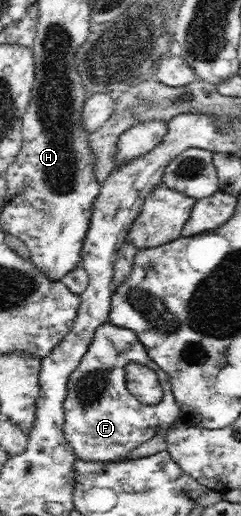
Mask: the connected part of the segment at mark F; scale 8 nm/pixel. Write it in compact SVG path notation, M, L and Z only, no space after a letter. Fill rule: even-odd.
M109 321L95 329L92 343L90 343L88 351L82 357L78 367L70 374L67 386L67 396L63 403L65 415L63 431L65 439L73 448L77 459L92 462L112 462L124 459L132 450L151 440L162 429L169 428L179 418L180 408L176 403L168 374L150 359L146 347L134 331L114 325ZM130 363L147 365L157 373L164 392L160 403L156 405L143 404L135 396L128 395L126 365L130 365Z

